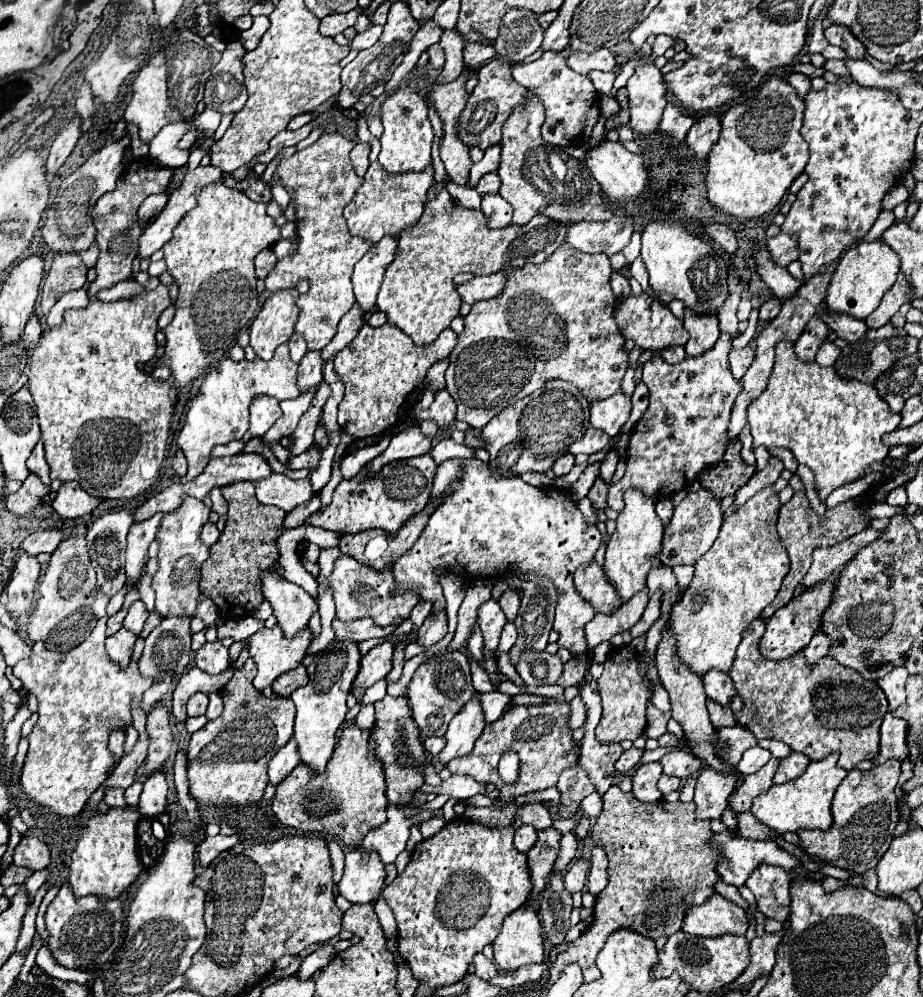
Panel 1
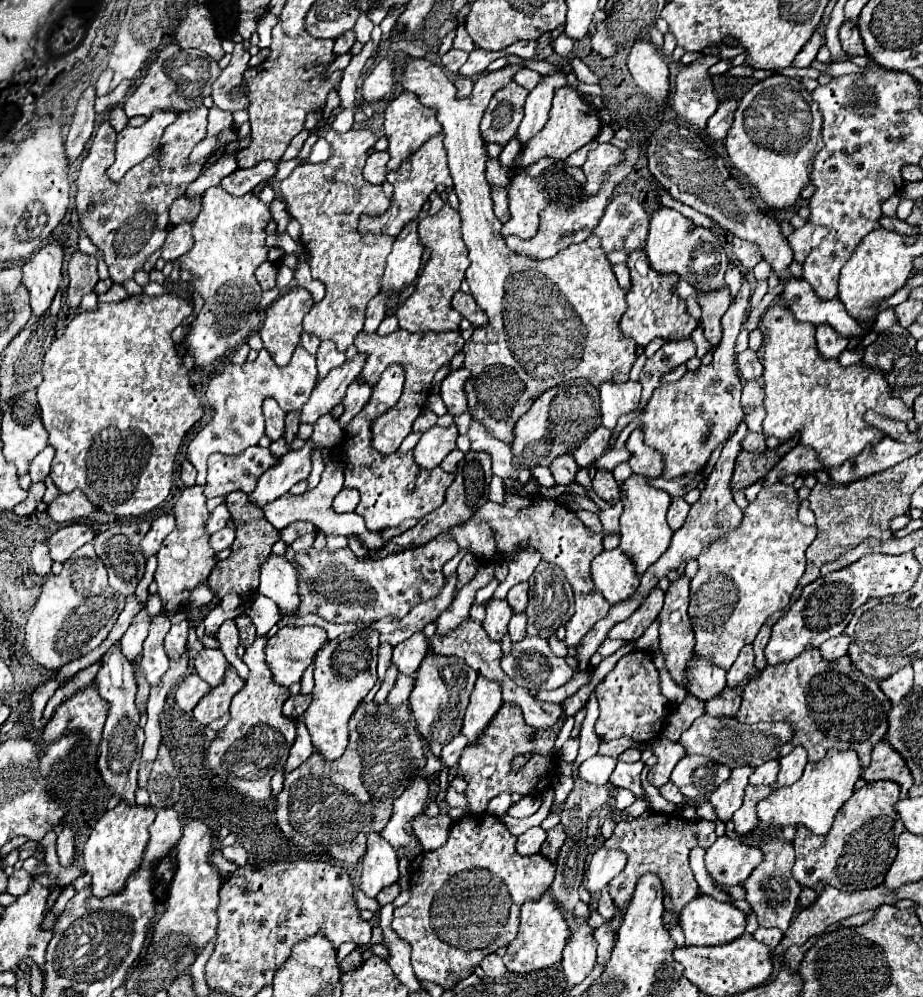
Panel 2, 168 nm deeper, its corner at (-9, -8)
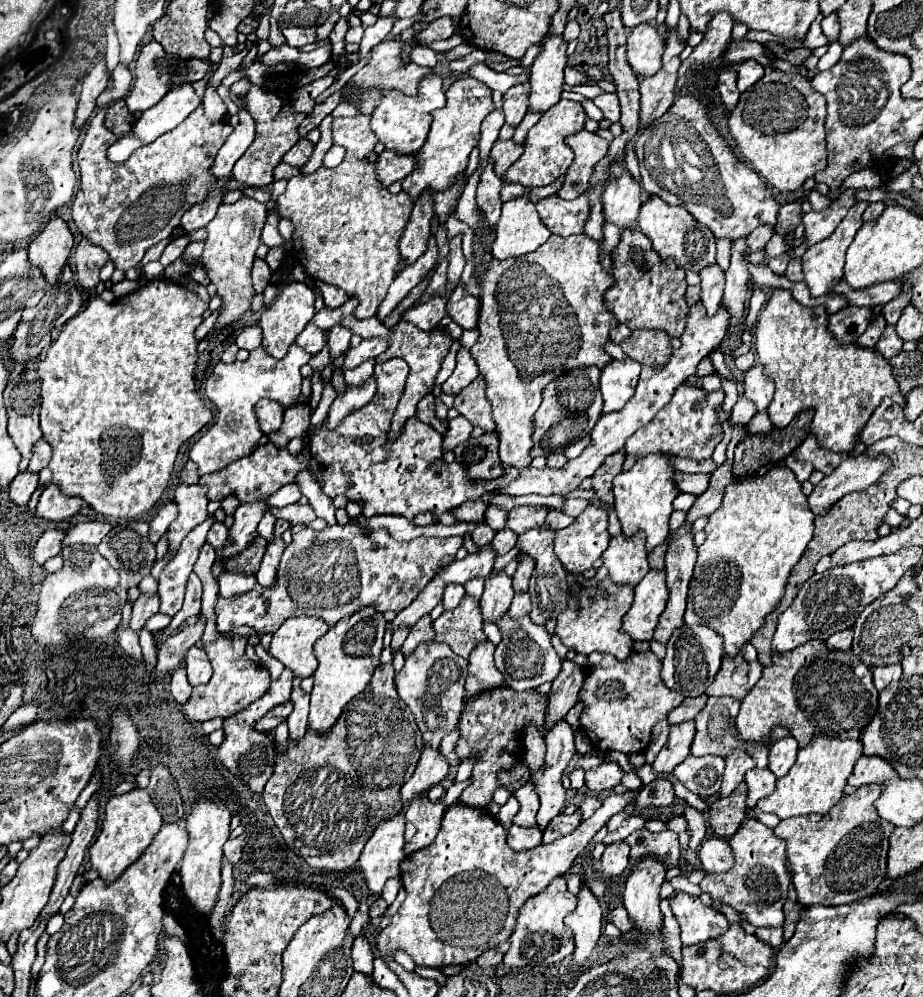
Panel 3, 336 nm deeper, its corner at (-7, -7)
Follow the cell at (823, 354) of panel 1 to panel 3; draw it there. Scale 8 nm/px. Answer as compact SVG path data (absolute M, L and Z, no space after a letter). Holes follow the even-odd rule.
M881 313L875 315L873 321L871 321L871 325L869 325L869 327L865 329L865 333L857 339L857 345L861 345L861 347L875 347L877 341L879 341L879 337L881 337L881 333L883 333L883 329L885 329L885 325L887 325L885 317L883 317Z

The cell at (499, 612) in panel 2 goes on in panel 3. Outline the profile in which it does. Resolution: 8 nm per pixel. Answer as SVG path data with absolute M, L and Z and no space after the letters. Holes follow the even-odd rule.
M505 571L491 573L485 577L485 591L481 595L481 613L485 621L497 621L511 605L515 591L511 577Z

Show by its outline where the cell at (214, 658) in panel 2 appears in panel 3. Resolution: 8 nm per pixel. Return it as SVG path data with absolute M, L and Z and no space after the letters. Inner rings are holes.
M191 647L187 651L185 669L187 669L187 679L193 687L201 685L201 683L207 683L211 679L211 663L209 663L209 657L205 655L203 649Z

